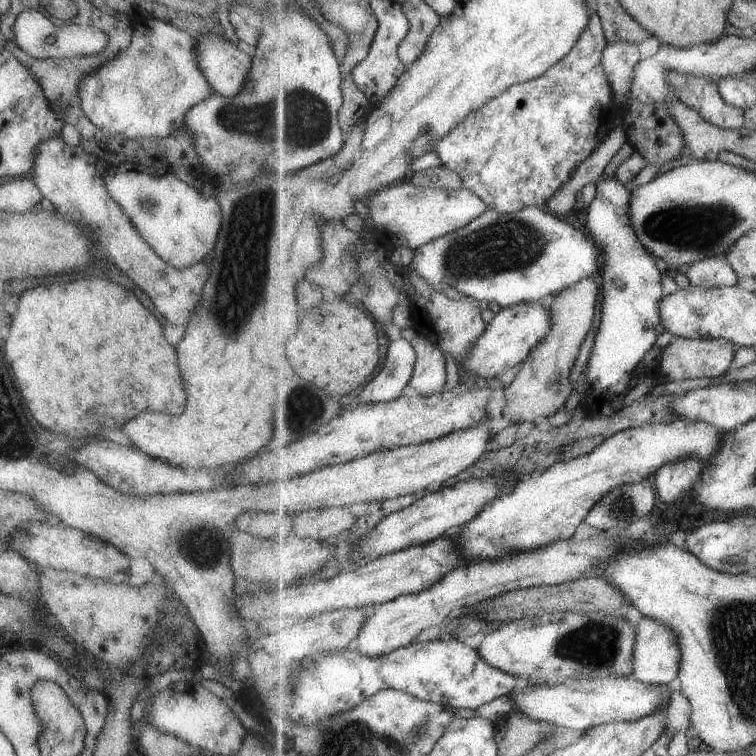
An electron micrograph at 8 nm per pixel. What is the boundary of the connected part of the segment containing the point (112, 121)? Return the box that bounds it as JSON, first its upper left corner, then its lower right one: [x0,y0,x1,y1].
[79,18,214,140]

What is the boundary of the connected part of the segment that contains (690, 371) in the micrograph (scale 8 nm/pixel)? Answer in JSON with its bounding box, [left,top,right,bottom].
[662,337,738,380]

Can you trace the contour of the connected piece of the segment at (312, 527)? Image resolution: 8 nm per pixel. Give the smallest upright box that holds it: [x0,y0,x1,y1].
[293,507,358,541]

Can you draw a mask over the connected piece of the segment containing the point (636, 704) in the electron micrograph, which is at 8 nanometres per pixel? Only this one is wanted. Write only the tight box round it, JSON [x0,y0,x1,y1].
[513,676,670,731]

